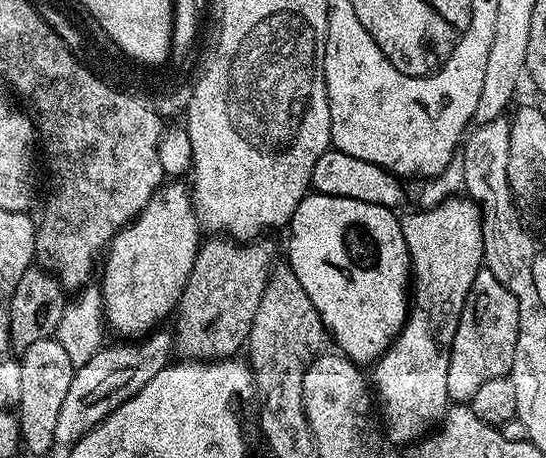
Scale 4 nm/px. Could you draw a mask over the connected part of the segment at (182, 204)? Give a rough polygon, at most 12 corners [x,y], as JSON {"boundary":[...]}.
{"boundary":[[187,183],[114,235],[107,327],[134,340],[177,311],[200,235]]}

